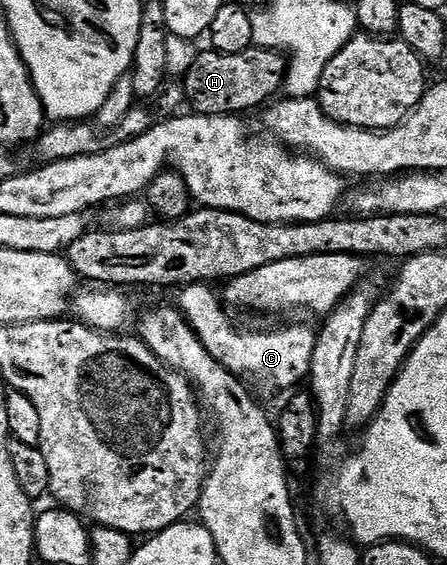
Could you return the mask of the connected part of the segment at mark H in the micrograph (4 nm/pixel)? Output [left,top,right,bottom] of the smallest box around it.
[184,46,287,116]

